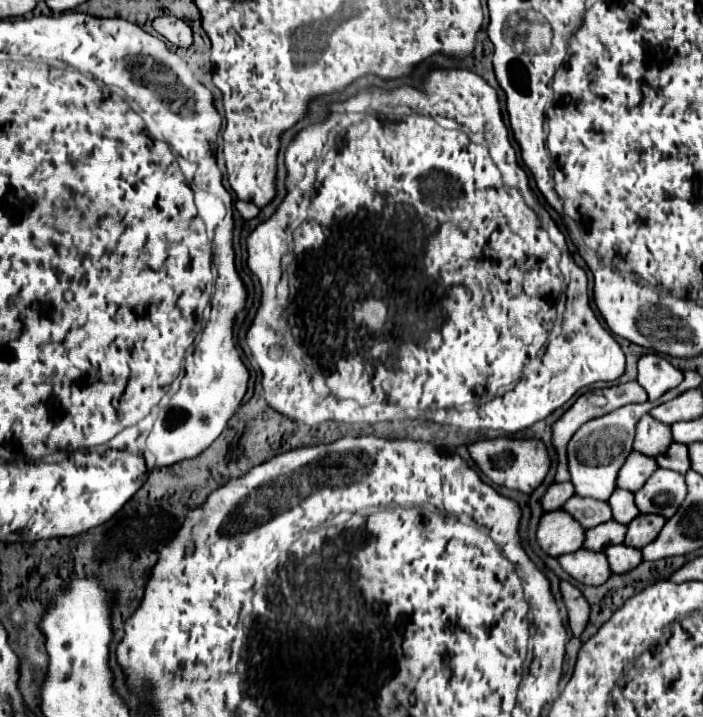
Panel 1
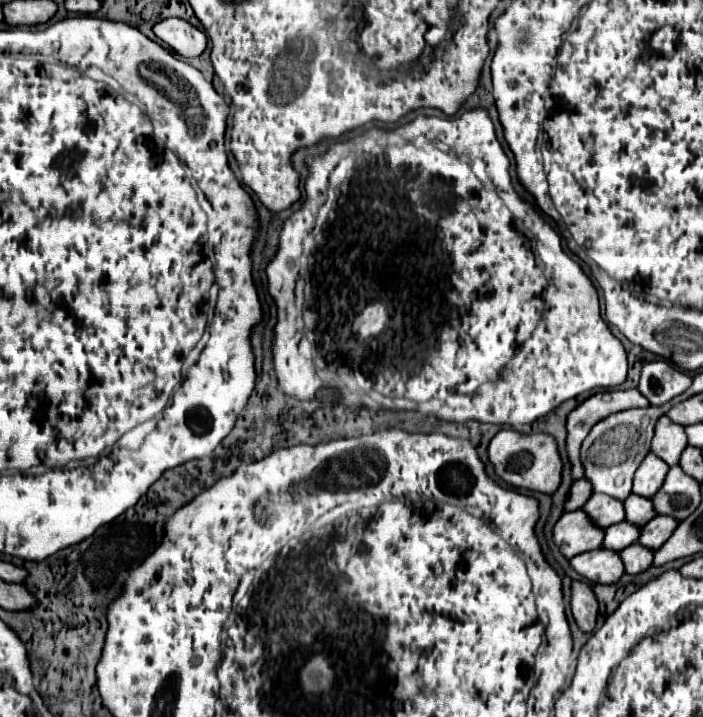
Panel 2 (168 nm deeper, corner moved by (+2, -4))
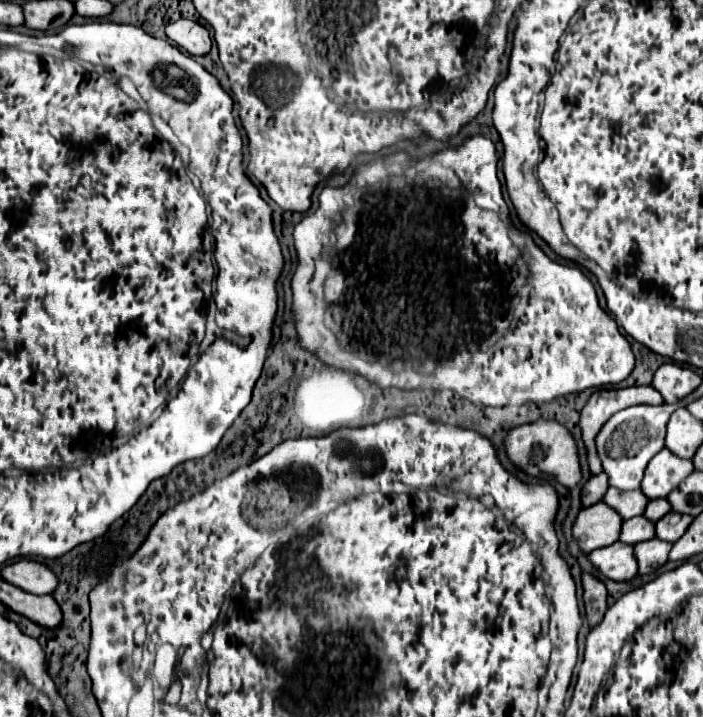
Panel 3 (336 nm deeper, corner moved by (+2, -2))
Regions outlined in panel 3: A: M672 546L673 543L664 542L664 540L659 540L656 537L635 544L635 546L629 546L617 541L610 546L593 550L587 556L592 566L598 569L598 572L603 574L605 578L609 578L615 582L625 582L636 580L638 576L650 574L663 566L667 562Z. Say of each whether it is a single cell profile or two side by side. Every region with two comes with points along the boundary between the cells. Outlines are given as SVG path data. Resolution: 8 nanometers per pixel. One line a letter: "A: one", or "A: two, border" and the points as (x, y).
A: two, border (634, 546), (633, 556), (637, 563), (636, 573), (638, 575)

